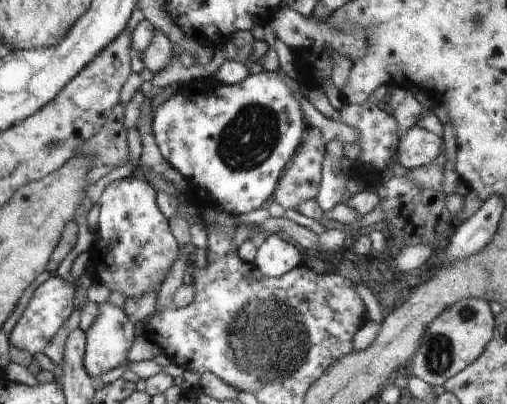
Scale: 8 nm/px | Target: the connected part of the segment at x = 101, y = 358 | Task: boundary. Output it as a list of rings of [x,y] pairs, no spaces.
[[[108,303],[98,304],[99,314],[91,328],[85,333],[87,344],[83,355],[83,366],[92,381],[98,381],[102,373],[108,373],[116,369],[120,363],[126,361],[126,353],[132,347],[132,341],[136,337],[134,325],[127,313],[122,308],[111,306]]]

